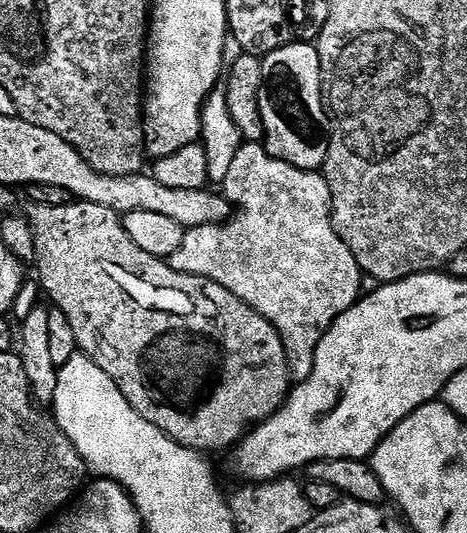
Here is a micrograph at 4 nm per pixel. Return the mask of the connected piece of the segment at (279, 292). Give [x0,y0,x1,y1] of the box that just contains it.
[167,142,362,382]

